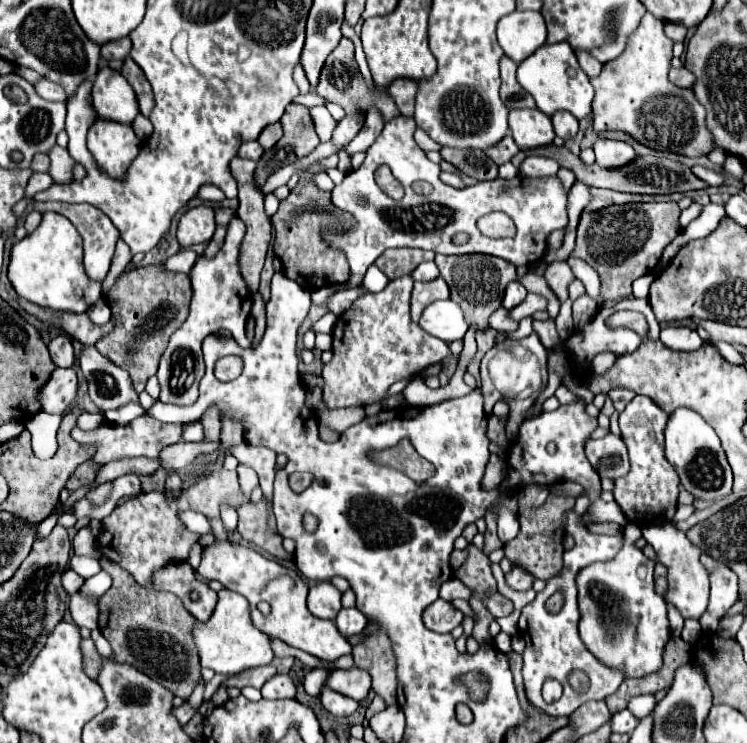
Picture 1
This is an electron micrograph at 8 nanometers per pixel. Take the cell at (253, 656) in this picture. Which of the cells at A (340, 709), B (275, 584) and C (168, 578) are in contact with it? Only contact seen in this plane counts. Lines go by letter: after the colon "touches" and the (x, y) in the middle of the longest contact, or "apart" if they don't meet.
A: apart
B: touches (249, 609)
C: touches (213, 610)

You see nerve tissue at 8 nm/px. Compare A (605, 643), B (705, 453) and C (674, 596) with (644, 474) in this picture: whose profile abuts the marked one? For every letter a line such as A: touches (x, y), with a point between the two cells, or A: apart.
A: touches (635, 524)
B: touches (675, 470)
C: touches (656, 524)

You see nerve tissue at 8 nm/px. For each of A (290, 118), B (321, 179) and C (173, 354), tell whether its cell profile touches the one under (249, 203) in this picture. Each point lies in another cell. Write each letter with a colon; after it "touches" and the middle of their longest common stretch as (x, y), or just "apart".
A: touches (253, 176)
B: apart
C: touches (238, 254)

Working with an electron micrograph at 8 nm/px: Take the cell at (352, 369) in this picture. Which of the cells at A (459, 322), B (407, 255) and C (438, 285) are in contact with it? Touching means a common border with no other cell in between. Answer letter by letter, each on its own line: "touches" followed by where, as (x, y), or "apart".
A: touches (432, 334)
B: touches (401, 276)
C: touches (410, 305)

